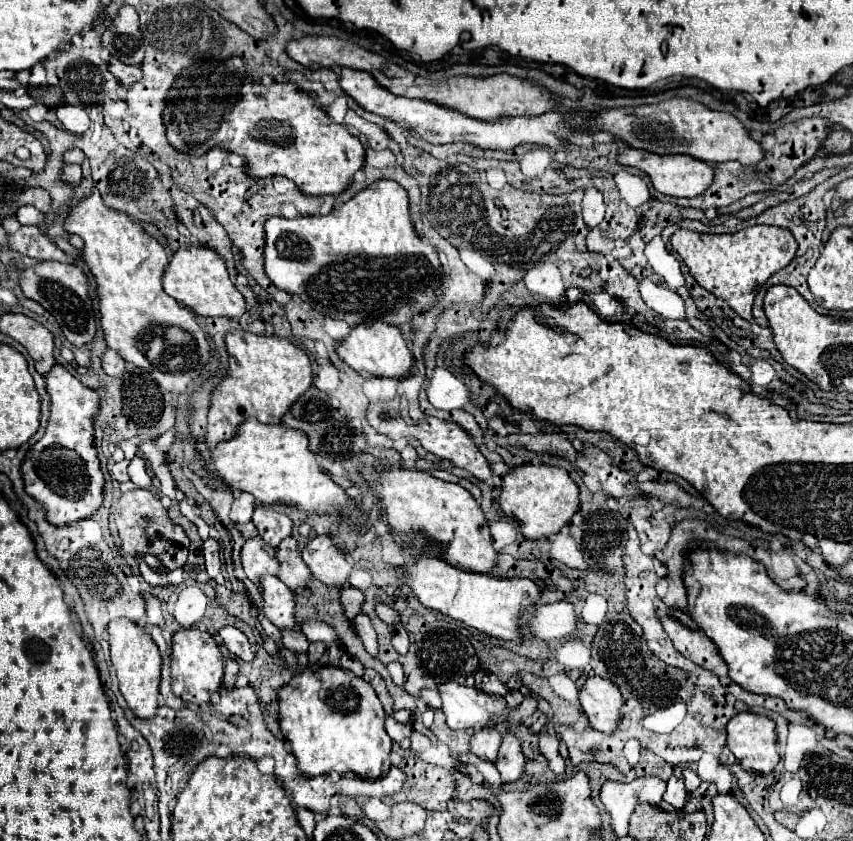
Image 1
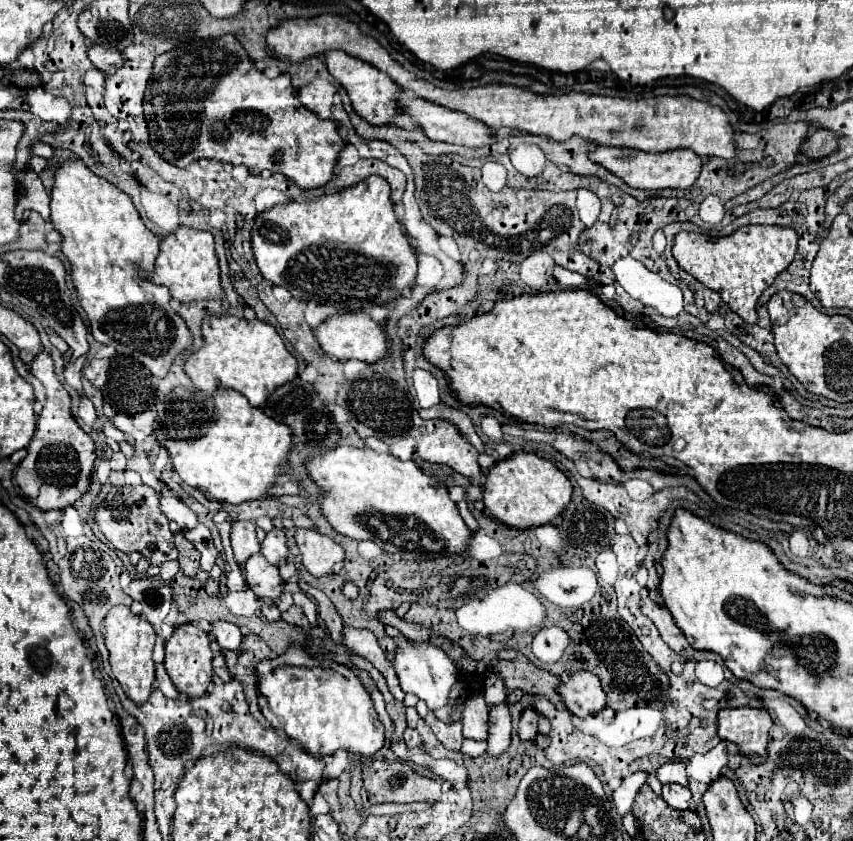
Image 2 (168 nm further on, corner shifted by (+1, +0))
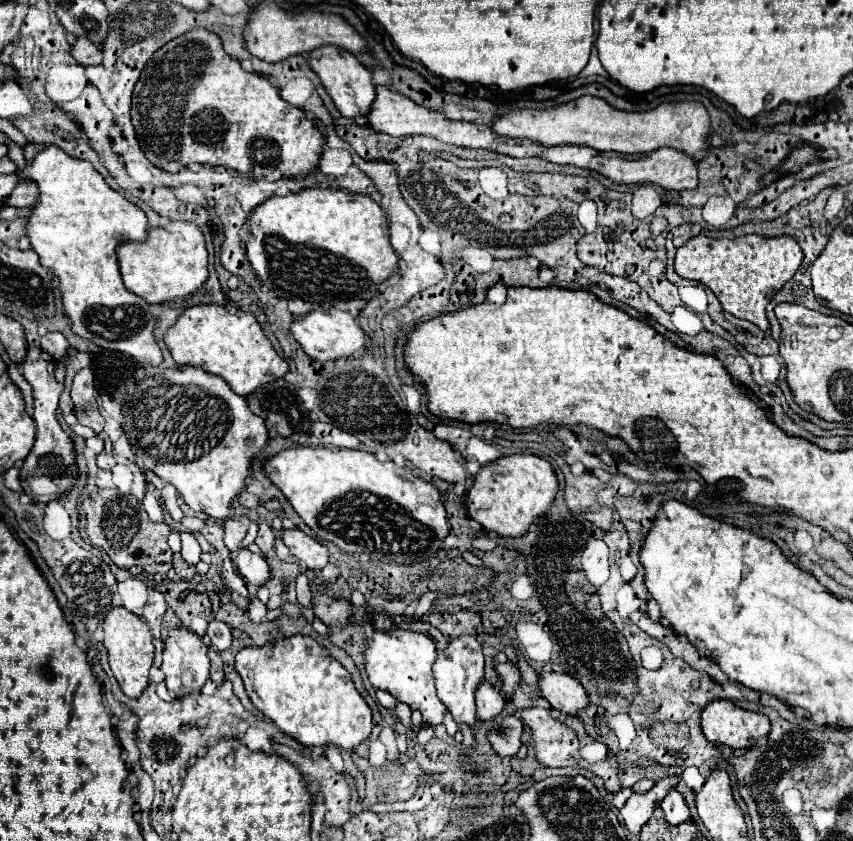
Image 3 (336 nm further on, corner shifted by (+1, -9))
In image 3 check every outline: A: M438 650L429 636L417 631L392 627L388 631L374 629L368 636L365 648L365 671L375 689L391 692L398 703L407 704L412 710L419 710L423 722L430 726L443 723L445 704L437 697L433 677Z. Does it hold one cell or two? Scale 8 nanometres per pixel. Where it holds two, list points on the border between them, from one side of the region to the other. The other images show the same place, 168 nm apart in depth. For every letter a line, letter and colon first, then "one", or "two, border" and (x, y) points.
A: one

